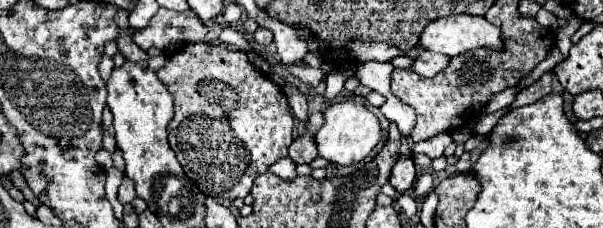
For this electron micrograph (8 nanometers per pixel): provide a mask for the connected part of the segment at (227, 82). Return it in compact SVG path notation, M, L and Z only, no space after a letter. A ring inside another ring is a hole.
M207 42L185 44L167 56L165 66L157 70L157 76L175 98L175 114L167 126L169 144L187 178L193 180L205 196L223 200L245 198L251 192L253 180L259 174L265 174L275 160L287 156L293 142L293 112L287 106L287 96L267 74L259 72L249 62L245 52Z

